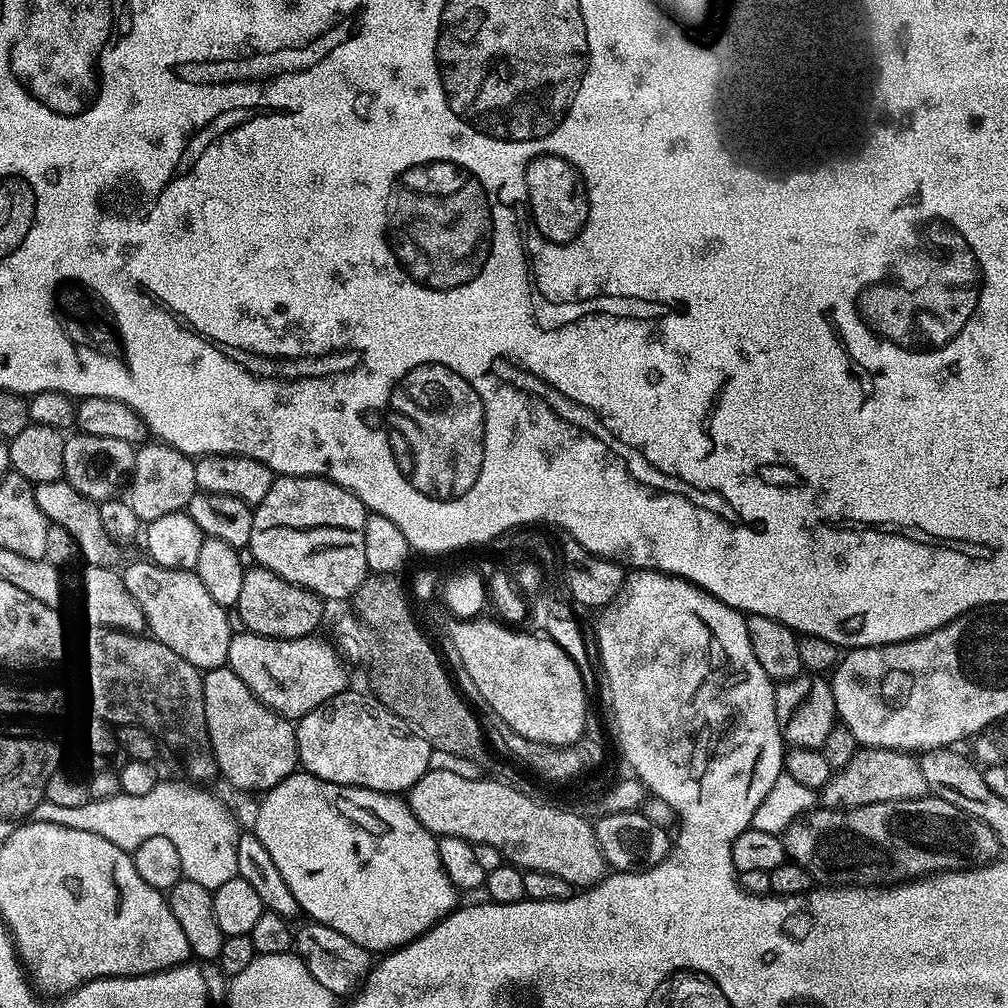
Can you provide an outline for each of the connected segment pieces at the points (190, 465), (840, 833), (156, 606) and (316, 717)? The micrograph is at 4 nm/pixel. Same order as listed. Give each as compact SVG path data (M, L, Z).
M154 440L142 444L136 451L135 470L130 477L128 503L143 523L162 518L165 514L183 511L198 491L195 481L195 461L169 444Z
M935 794L857 808L817 806L792 820L782 839L791 863L802 866L817 885L833 888L907 884L938 872L981 868L1002 852L994 830L986 822Z
M141 558L123 568L121 576L123 584L139 601L147 629L156 640L162 641L202 672L227 665L233 637L227 609L214 601L195 571L164 568L147 558Z
M345 690L334 698L322 702L310 714L306 714L296 724L296 745L300 755L299 763L303 771L314 774L326 782L349 784L359 788L369 788L375 792L407 793L409 788L428 773L430 754L433 750L398 714L394 714L375 695L363 696L360 692Z

